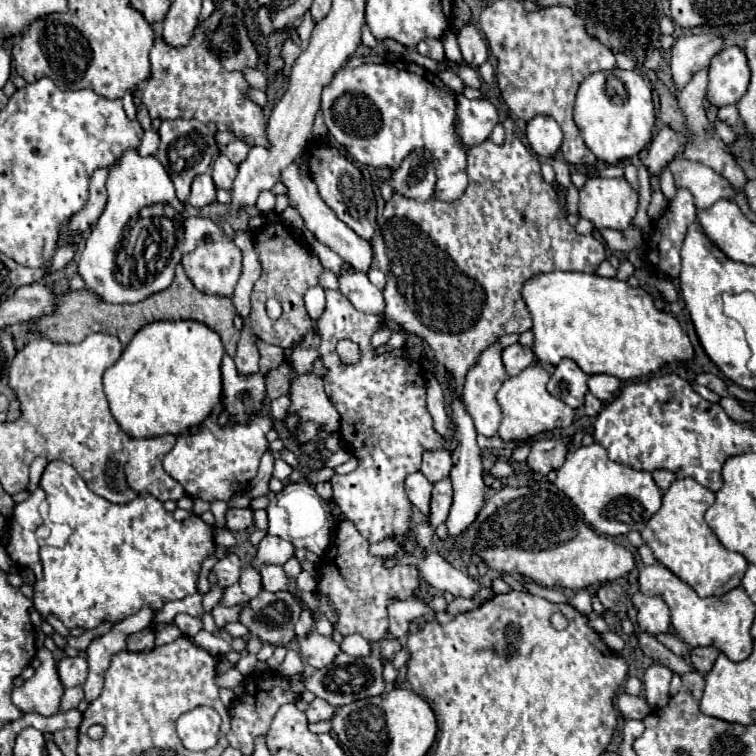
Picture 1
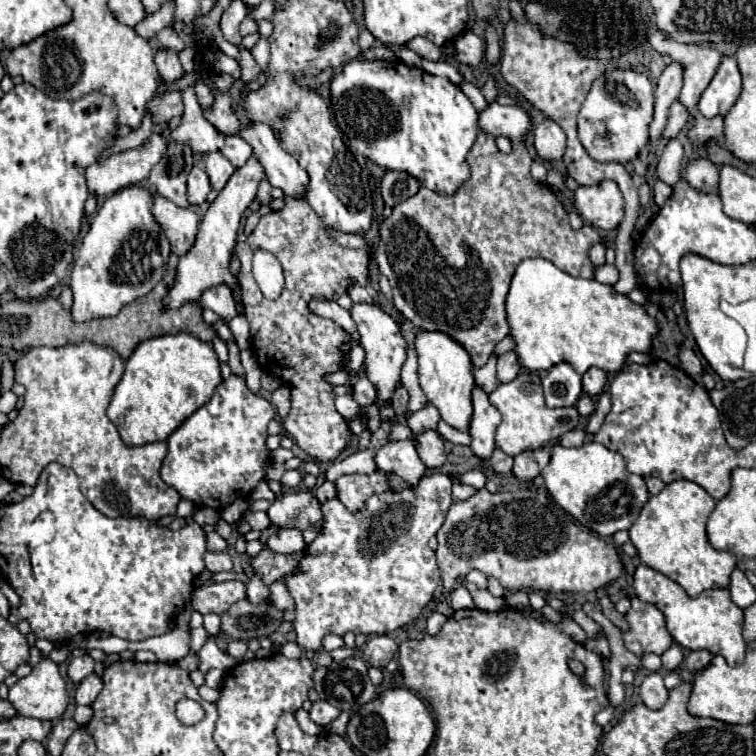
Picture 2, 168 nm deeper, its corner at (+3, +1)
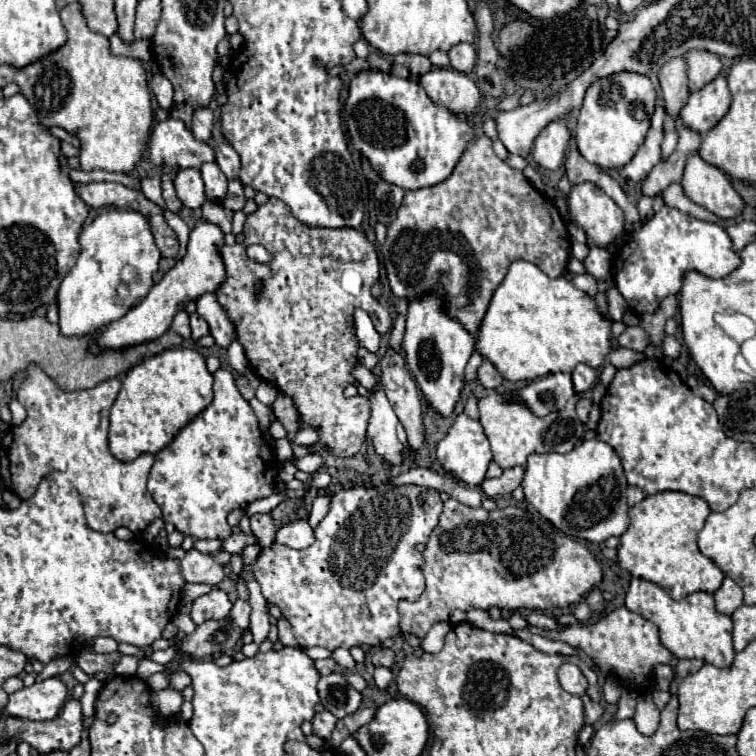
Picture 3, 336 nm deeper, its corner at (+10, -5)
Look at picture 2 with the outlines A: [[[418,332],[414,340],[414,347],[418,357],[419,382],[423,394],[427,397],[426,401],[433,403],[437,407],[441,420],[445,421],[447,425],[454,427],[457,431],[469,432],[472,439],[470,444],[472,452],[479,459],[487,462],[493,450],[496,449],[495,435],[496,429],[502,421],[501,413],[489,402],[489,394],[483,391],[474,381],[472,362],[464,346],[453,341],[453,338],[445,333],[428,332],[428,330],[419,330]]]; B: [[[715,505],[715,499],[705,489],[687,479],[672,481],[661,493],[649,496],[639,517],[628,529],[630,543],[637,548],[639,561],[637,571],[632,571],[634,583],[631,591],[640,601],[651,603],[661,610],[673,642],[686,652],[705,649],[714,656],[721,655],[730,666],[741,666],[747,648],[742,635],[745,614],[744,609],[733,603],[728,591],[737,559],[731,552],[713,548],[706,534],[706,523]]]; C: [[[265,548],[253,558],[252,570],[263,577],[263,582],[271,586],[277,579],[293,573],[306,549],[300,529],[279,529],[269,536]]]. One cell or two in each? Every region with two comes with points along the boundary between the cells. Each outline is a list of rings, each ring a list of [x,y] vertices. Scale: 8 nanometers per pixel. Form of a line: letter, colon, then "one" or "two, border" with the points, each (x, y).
A: two, border (475, 383), (471, 391), (472, 414), (468, 422), (468, 431)
B: two, border (639, 562), (642, 561), (659, 570), (674, 580), (692, 597), (708, 588), (727, 588)
C: two, border (265, 548), (282, 554), (294, 553), (296, 551), (301, 552)

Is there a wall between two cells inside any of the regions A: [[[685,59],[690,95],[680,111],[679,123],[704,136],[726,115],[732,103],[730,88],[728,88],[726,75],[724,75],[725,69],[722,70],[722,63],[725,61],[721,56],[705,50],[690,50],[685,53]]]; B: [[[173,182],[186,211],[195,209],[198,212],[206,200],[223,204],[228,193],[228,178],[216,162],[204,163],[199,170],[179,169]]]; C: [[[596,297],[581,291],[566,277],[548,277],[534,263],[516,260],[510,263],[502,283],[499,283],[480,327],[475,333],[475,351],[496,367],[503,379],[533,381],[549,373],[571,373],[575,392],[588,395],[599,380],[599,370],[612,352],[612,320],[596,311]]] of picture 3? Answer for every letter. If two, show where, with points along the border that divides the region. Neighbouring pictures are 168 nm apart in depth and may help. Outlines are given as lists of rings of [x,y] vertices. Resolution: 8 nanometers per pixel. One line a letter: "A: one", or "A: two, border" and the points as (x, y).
A: two, border (723, 73), (721, 72), (711, 81), (690, 92)
B: two, border (199, 169), (203, 184), (207, 199)
C: two, border (598, 371), (588, 364), (580, 362), (571, 372)

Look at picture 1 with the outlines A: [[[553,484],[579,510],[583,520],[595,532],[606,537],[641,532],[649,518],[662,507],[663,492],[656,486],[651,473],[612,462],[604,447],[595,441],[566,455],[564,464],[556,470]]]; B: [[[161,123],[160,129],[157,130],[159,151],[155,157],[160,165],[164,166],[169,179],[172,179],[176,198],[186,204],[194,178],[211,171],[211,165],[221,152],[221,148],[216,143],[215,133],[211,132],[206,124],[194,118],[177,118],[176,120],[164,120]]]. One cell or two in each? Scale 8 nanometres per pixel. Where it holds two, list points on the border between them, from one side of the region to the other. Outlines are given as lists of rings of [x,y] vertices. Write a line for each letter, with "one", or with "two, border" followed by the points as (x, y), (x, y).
A: one
B: one

